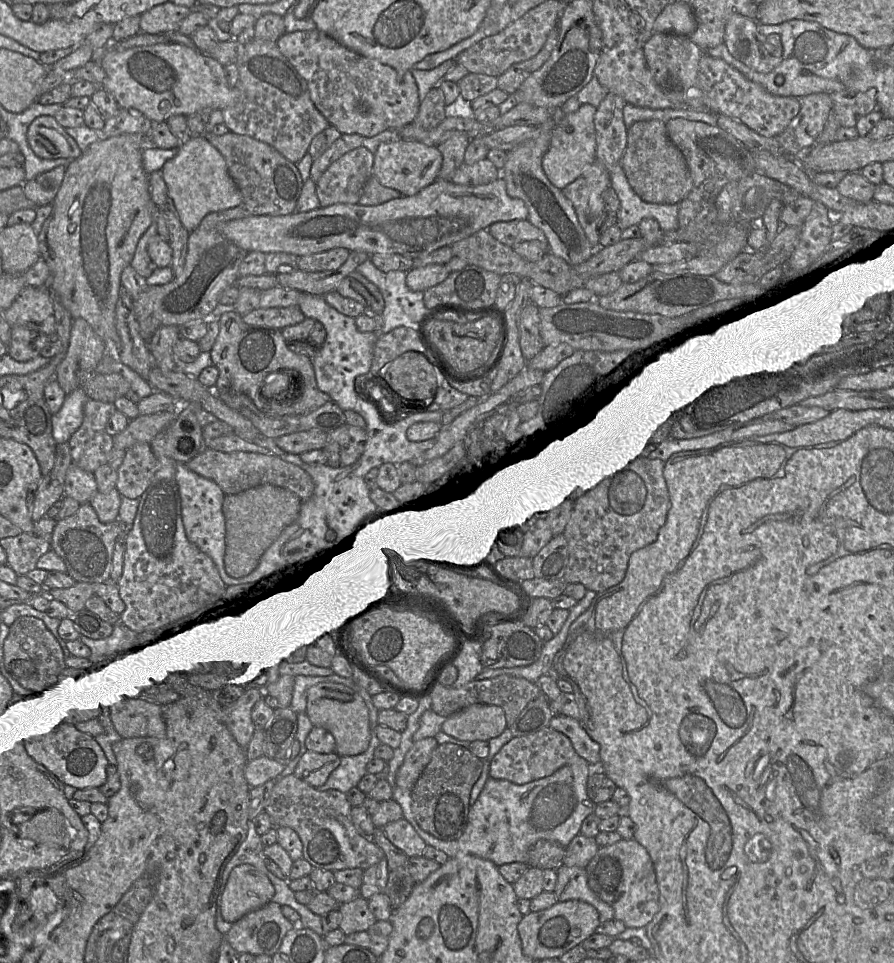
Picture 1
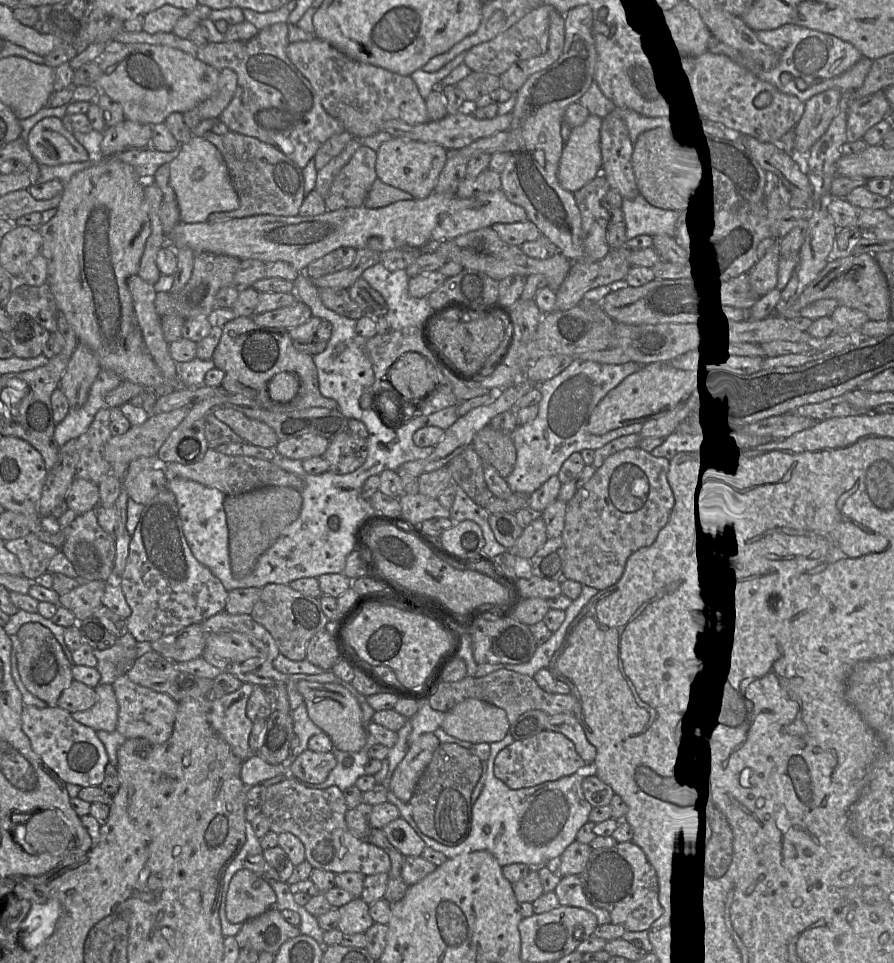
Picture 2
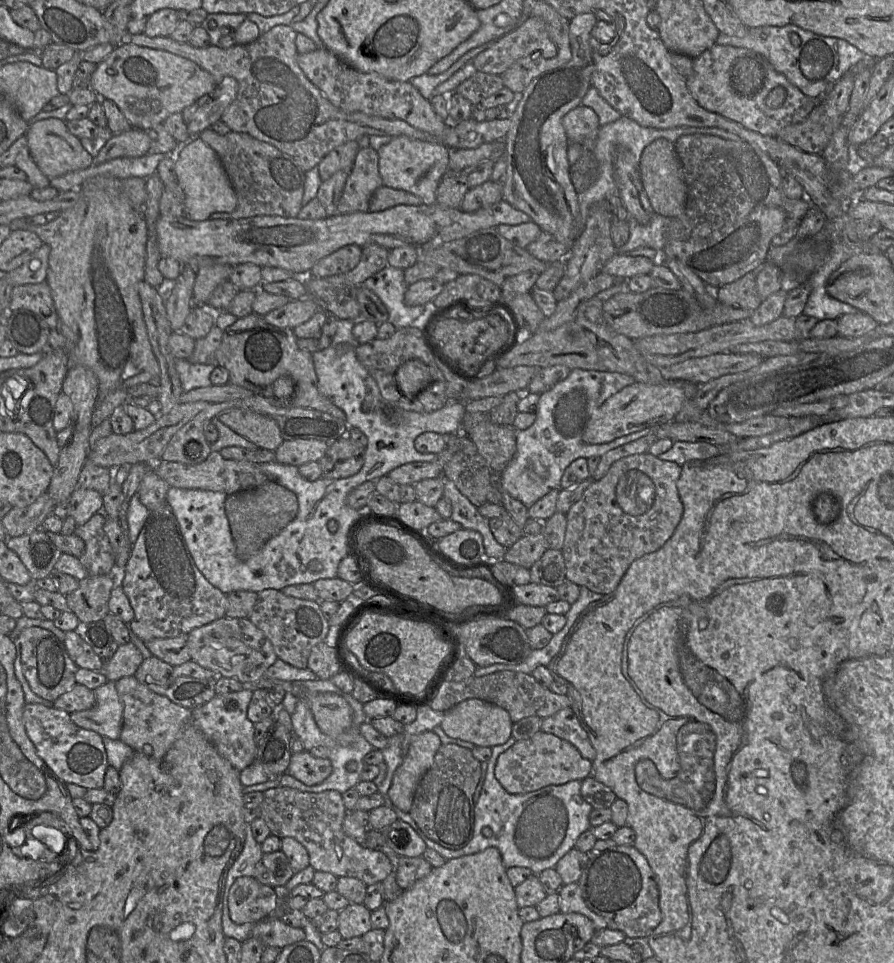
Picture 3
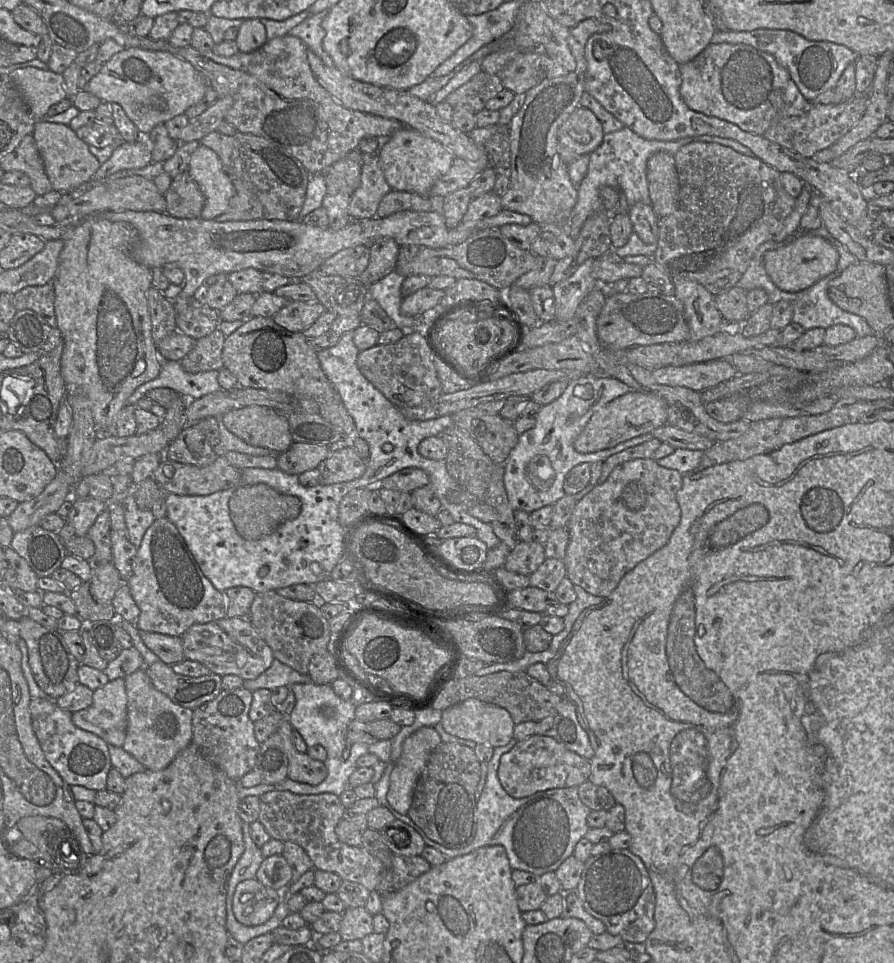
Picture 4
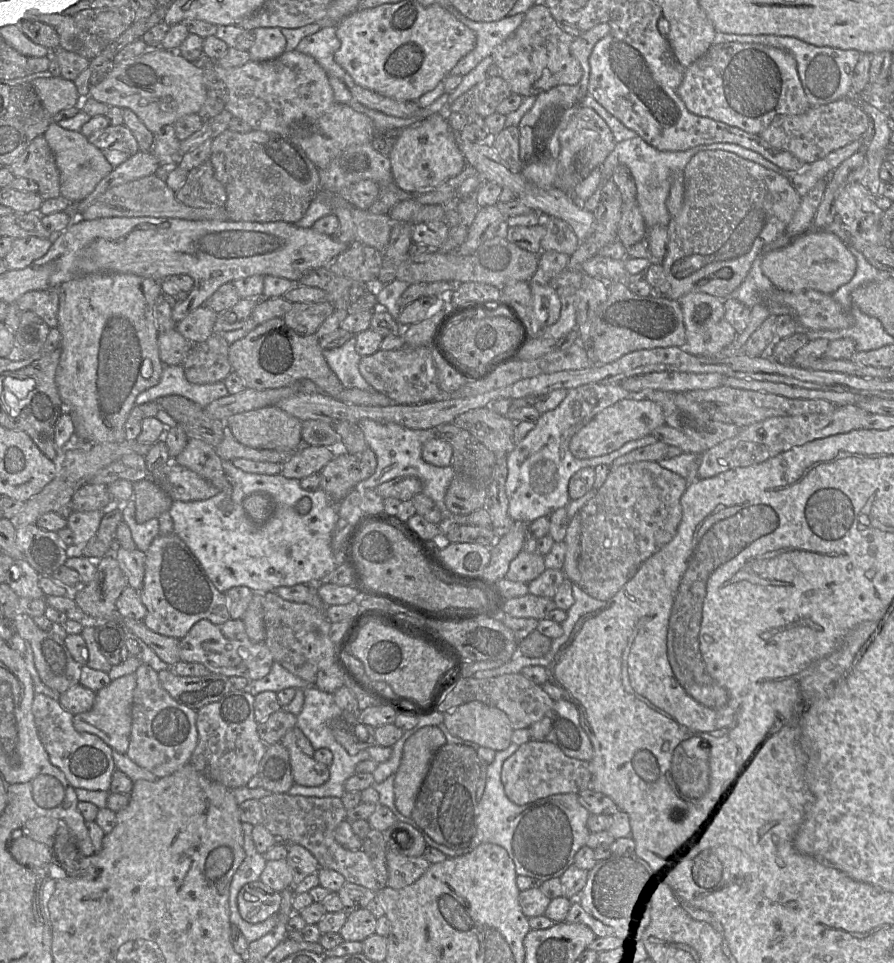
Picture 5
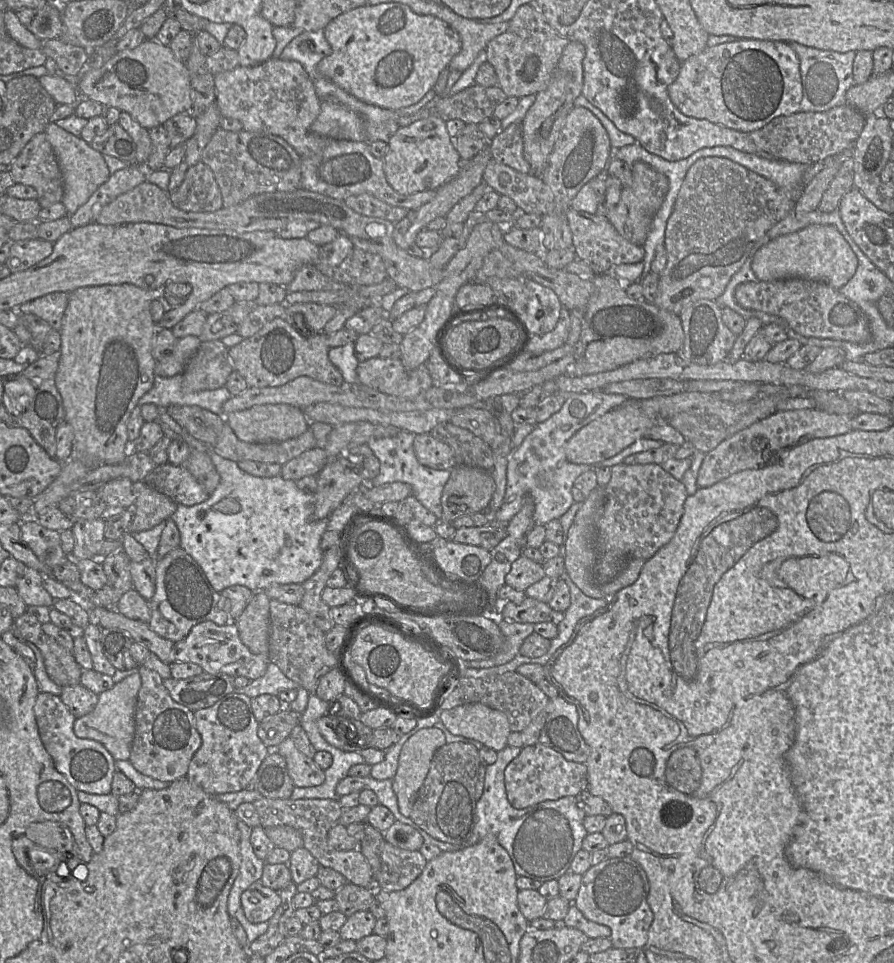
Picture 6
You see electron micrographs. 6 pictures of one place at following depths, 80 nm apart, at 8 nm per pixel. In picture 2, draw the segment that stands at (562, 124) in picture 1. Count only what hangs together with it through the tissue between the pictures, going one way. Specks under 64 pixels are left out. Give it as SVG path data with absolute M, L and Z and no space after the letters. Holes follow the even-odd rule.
M590 114L582 125L569 130L557 172L565 190L574 193L601 173L601 124L599 116Z

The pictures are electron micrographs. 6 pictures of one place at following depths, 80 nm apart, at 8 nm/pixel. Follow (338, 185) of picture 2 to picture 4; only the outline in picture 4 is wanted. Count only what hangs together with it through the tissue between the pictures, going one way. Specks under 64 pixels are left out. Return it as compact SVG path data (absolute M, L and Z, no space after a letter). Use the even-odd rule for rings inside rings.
M378 153L363 154L360 186L349 202L351 219L375 217L382 198L391 190L380 167Z

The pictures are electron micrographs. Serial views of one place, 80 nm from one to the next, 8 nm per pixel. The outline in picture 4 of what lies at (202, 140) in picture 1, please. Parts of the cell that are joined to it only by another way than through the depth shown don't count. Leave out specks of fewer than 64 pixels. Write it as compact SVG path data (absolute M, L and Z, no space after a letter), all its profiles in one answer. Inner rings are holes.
M200 144L191 155L187 171L197 182L206 199L200 217L214 220L224 213L235 194L235 187L223 170L217 153Z

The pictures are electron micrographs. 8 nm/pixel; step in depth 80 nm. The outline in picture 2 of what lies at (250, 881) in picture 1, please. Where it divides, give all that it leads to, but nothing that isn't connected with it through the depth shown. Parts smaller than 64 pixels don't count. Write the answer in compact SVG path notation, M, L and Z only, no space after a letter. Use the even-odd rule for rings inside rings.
M237 871L226 893L225 913L230 923L244 923L276 905L276 893L256 873Z

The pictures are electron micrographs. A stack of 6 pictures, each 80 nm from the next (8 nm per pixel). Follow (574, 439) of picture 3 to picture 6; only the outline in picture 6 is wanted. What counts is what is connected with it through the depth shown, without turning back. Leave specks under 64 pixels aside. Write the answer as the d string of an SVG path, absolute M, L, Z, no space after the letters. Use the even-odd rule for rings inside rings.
M601 390L583 393L569 393L562 408L542 423L537 423L534 430L524 439L523 443L513 449L507 466L507 483L503 504L495 513L499 523L509 521L520 511L525 496L531 496L535 504L534 521L536 525L546 525L560 517L574 503L571 489L574 481L584 472L598 467L612 468L622 464L630 455L658 448L664 444L660 440L641 438L622 450L617 455L604 460L597 465L574 464L567 460L564 445L581 428L603 416L610 410L621 406L628 399L621 394L607 394Z

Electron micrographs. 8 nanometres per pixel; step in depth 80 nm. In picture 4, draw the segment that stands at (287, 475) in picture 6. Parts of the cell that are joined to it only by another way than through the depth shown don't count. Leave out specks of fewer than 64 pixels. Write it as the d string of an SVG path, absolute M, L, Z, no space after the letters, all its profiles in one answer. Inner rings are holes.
M293 442L286 451L277 455L277 468L287 474L299 475L317 468L329 454L327 445Z

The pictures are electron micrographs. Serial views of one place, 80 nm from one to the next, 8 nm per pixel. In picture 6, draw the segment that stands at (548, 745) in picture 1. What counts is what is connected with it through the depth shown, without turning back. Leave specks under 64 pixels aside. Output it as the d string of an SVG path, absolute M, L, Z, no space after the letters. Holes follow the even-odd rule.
M544 744L524 746L520 753L506 767L504 772L505 790L509 803L516 809L524 809L547 800L578 795L588 787L588 771L585 763L565 759L562 754Z

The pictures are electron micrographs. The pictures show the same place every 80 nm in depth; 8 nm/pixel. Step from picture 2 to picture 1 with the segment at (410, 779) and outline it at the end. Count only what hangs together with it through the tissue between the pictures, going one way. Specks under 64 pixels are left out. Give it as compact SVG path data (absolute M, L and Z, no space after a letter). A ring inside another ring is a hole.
M427 737L413 742L397 770L397 786L405 790L412 790L437 746L435 737Z

